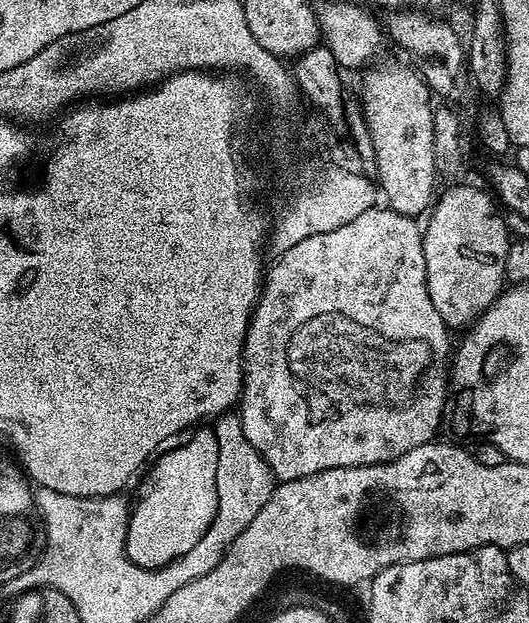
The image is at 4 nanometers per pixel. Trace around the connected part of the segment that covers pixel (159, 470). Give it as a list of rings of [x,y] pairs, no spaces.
[[[180,447],[168,449],[148,466],[149,474],[140,478],[142,481],[137,489],[137,502],[132,502],[129,510],[125,550],[131,563],[139,563],[139,567],[144,567],[147,571],[174,565],[185,554],[185,528],[193,529],[200,523],[201,512],[204,511],[207,501],[201,492],[195,495],[187,487],[185,452]]]

